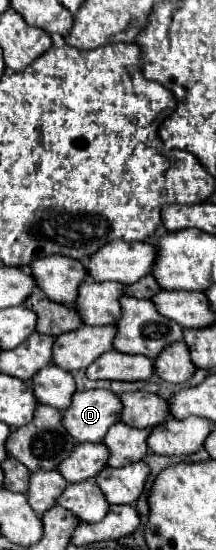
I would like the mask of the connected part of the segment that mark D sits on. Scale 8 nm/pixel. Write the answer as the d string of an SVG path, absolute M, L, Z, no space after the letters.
M108 389L76 391L70 407L62 411L62 427L80 443L100 443L106 431L120 421L120 411L118 395Z

